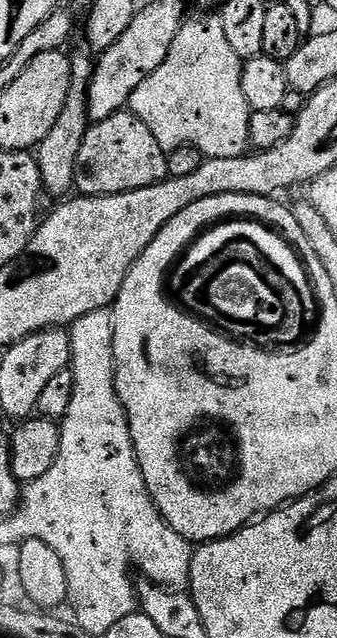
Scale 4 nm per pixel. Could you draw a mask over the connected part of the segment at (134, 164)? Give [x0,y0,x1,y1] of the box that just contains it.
[75,109,169,196]

